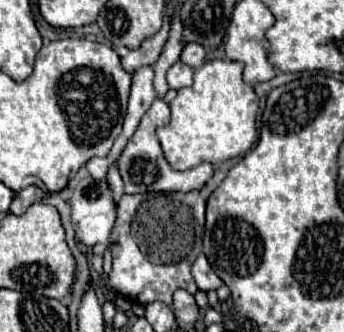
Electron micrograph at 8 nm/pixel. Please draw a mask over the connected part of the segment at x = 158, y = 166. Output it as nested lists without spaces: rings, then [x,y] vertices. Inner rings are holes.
[[[156,98],[154,104],[150,106],[150,110],[144,114],[136,134],[128,140],[124,152],[120,154],[118,158],[118,168],[120,168],[120,174],[122,174],[122,180],[124,180],[124,190],[126,194],[138,194],[138,192],[188,192],[188,190],[200,190],[212,176],[214,176],[214,166],[204,162],[196,168],[190,168],[190,170],[174,170],[170,166],[170,162],[166,160],[164,152],[162,152],[162,146],[156,138],[156,128],[164,126],[170,122],[170,108],[164,100]]]

